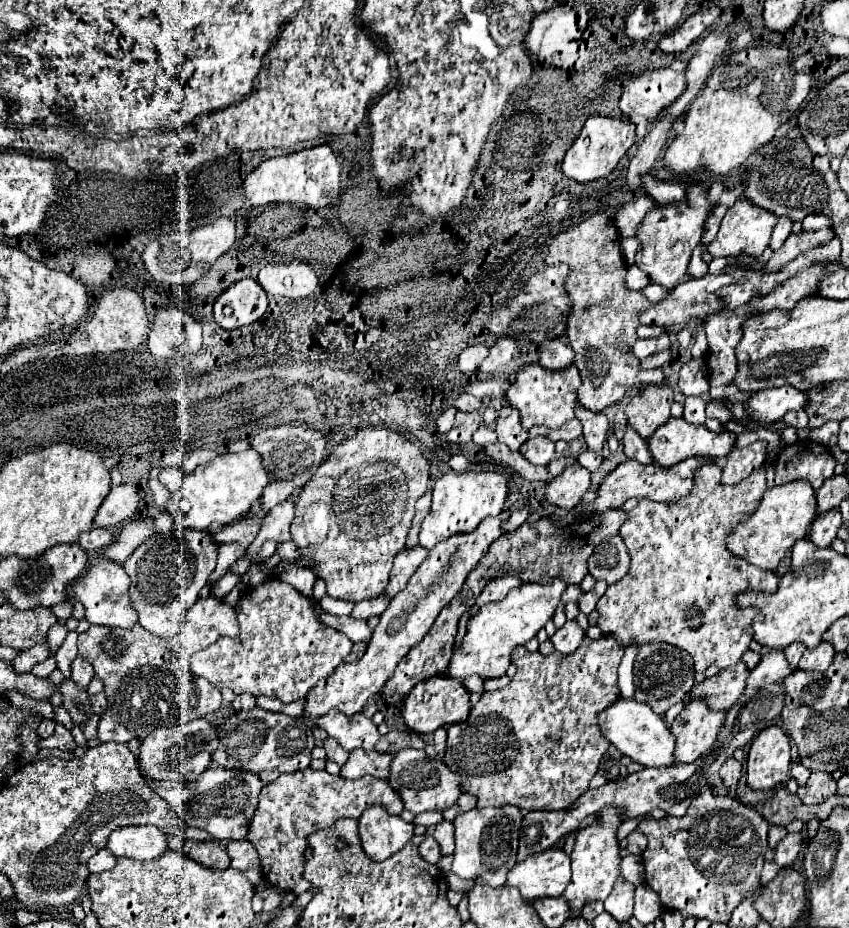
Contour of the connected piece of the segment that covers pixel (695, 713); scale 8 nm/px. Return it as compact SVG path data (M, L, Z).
M704 700L686 704L672 724L672 734L676 738L676 764L690 764L696 758L704 756L716 744L724 716L724 712L708 710Z

